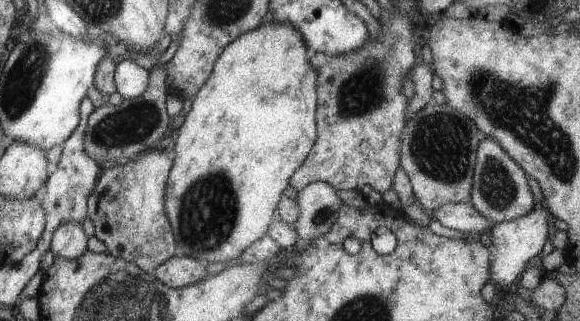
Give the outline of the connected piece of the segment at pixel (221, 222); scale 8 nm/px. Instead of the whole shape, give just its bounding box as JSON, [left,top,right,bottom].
[164,23,317,263]

